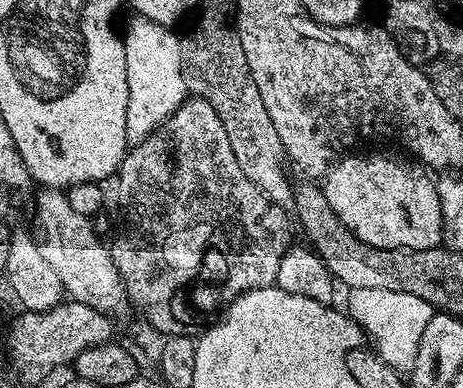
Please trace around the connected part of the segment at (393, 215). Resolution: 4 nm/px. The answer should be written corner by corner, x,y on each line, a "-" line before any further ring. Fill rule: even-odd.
357,154
342,156
323,180
327,202
346,230
376,248
427,250
438,247
442,239
436,183
429,181
424,176
426,173
408,159
353,155

